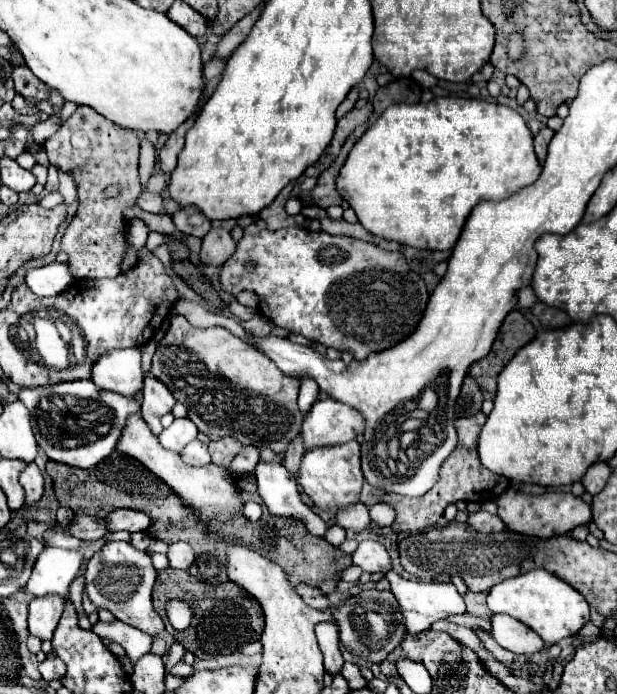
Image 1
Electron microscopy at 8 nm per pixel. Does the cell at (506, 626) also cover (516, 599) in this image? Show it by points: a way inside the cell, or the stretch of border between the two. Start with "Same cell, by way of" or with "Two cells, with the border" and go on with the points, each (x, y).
Two cells, with the border (494, 614), (504, 613), (514, 617), (517, 621), (524, 623), (535, 631), (544, 641), (544, 644)

